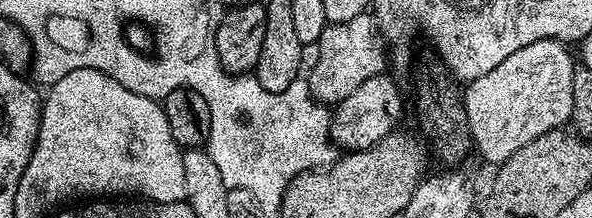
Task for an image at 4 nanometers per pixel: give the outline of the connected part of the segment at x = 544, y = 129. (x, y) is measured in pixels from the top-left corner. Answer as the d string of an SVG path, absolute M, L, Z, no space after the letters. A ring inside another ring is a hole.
M543 39L534 41L534 45L526 45L526 49L518 49L518 53L510 53L502 65L490 69L490 73L482 73L463 88L464 108L468 118L468 128L472 134L475 150L491 165L506 162L522 145L530 145L534 137L542 137L542 133L550 133L563 128L571 120L574 109L574 55L559 39Z

